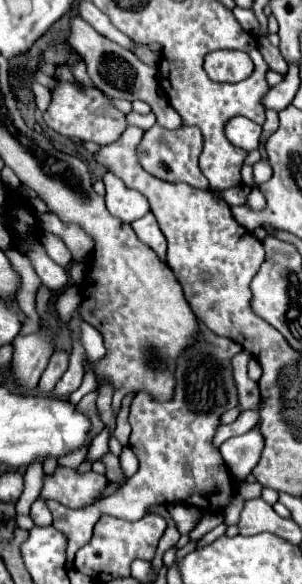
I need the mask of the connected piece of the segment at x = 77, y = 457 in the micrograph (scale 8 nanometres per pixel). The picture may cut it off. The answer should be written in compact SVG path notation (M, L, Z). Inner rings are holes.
M85 448L85 450L77 450L77 452L73 452L73 454L67 454L67 456L59 458L57 464L59 464L59 466L65 466L65 468L77 468L77 466L83 462L85 452L87 452L87 448Z

